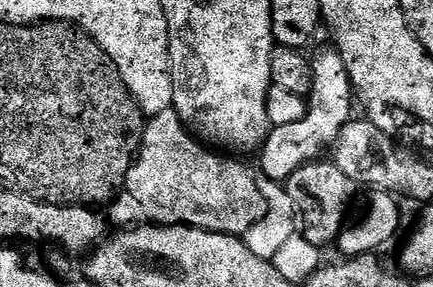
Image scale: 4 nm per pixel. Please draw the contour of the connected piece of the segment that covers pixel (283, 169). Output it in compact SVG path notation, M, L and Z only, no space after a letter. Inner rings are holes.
M328 48L319 55L311 58L313 68L313 88L307 98L307 115L297 124L276 126L267 139L263 141L259 162L263 165L262 177L271 178L280 184L286 183L293 172L303 166L322 159L323 146L334 147L339 138L341 128L345 123L352 121L351 102L353 106L353 91L349 72L345 72L345 60L341 60L338 50ZM263 154L263 155L262 155Z

